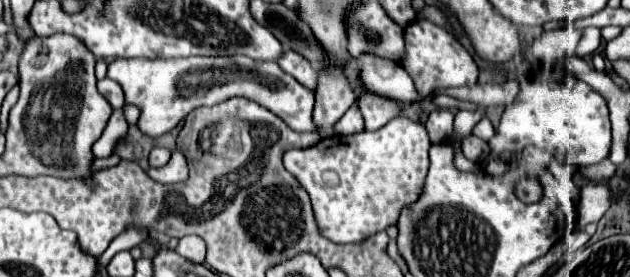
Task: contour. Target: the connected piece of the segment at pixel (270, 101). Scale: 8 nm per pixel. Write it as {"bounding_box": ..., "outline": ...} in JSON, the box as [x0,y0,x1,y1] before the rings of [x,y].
{"bounding_box":[107,57,315,137],"outline":[[[189,57],[189,59],[115,59],[109,63],[107,77],[115,79],[125,91],[125,103],[141,109],[139,129],[149,137],[171,131],[197,107],[217,105],[241,95],[257,101],[279,115],[293,131],[315,131],[311,111],[315,95],[281,71],[277,63],[259,63],[249,57]]]}

